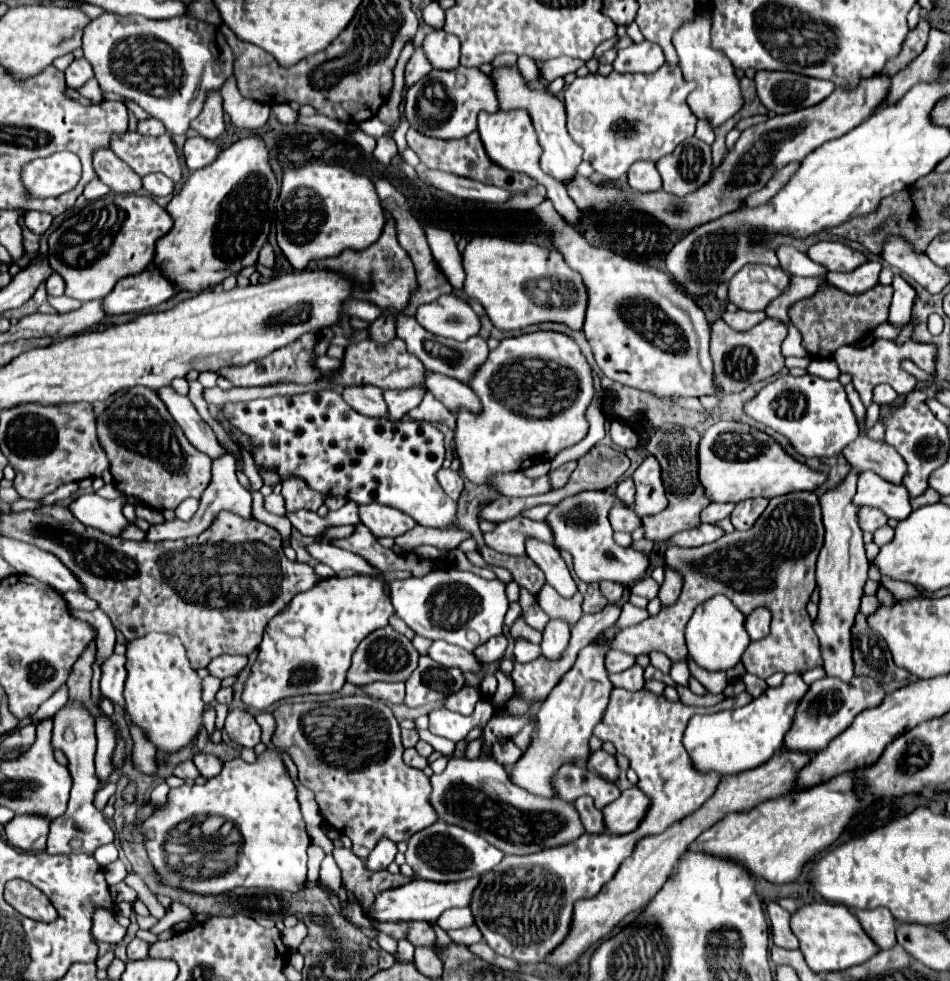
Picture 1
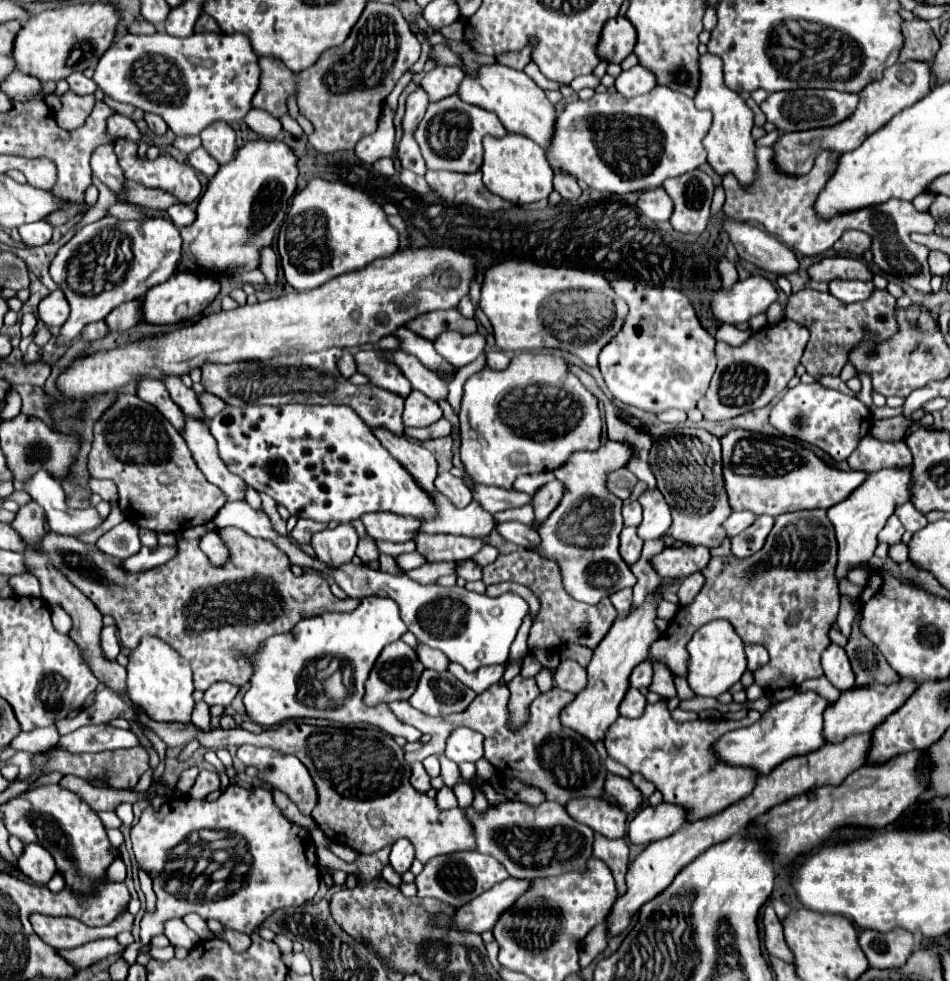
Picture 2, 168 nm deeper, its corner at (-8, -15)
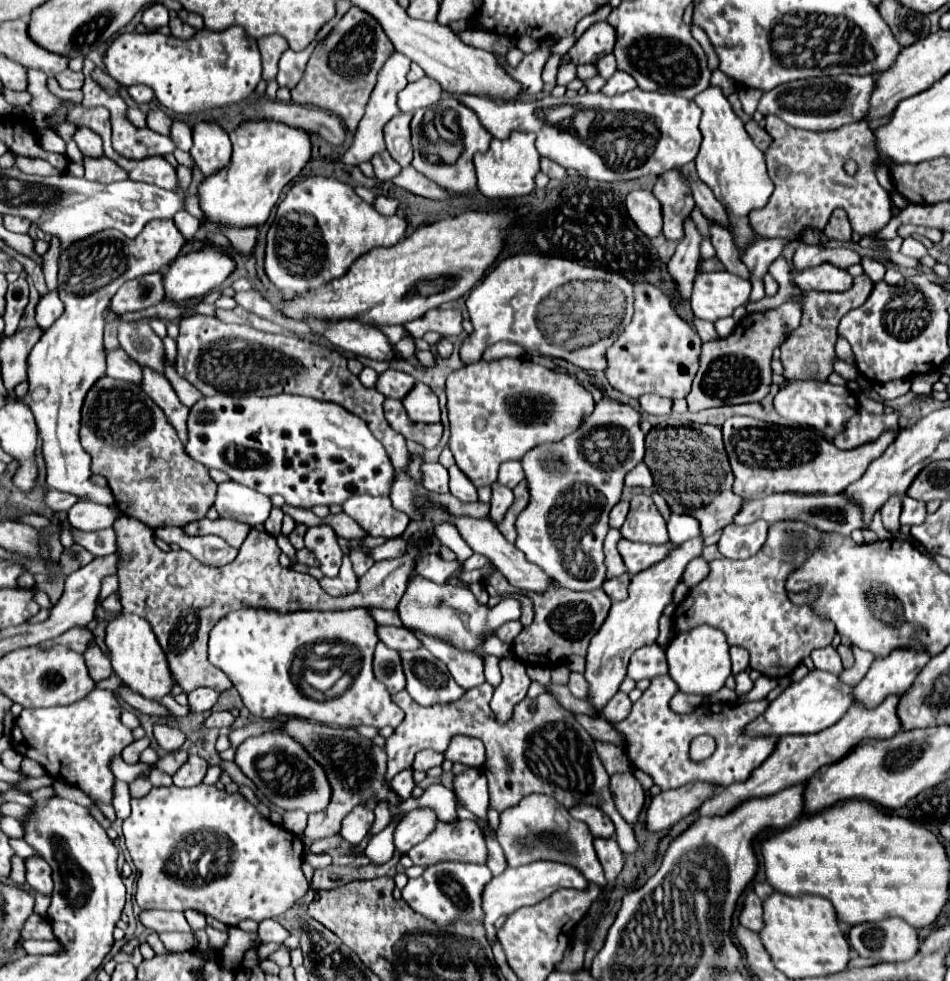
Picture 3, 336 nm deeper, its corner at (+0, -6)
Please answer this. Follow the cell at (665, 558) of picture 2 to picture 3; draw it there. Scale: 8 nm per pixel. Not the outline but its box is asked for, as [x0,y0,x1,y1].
[617,538,675,574]

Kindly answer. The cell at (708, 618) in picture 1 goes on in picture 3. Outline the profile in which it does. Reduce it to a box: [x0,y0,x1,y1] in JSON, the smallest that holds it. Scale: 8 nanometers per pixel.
[665,626,731,696]

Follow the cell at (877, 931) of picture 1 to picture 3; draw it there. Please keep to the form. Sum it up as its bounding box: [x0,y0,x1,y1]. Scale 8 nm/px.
[849,918,919,962]

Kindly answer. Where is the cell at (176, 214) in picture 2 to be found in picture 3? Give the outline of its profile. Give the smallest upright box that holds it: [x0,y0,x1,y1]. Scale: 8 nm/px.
[173,212,201,240]

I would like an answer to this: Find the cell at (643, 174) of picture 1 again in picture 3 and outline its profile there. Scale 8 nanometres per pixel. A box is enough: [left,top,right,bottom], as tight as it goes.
[625,190,663,238]

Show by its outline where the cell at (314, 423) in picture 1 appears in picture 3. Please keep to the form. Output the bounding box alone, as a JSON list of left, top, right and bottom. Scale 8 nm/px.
[185,394,391,508]

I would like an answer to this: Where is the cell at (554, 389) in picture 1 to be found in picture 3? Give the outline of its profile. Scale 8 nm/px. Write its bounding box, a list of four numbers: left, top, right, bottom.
[445,358,593,486]

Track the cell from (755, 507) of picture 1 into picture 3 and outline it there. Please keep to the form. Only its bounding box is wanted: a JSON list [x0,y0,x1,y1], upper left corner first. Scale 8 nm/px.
[717,522,767,560]

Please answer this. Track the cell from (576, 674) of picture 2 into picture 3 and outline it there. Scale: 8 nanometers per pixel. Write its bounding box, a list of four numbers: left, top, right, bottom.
[567,672,589,700]

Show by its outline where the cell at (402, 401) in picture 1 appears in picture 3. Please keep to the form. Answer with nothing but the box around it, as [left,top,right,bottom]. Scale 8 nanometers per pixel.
[403,382,441,424]

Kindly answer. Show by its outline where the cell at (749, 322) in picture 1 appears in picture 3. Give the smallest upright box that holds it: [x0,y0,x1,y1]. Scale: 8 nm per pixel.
[693,318,719,342]

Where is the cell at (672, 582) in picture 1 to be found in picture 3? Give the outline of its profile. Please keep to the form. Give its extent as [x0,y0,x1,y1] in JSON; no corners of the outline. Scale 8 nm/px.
[683,558,709,588]

